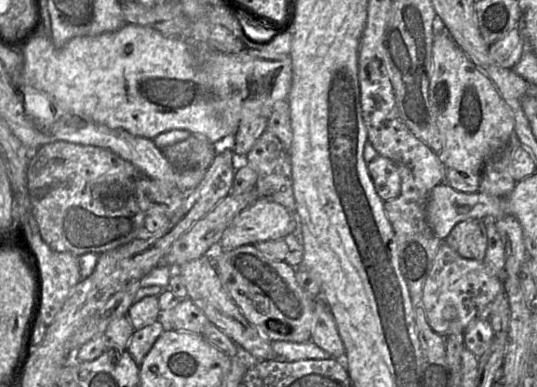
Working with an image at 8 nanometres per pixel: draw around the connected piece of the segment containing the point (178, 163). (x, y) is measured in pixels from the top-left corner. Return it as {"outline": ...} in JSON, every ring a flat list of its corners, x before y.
{"outline":[[194,134,160,149,173,168,180,171,207,170,219,154,212,143]]}

